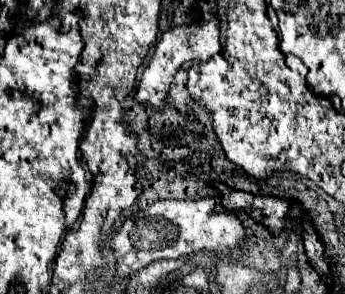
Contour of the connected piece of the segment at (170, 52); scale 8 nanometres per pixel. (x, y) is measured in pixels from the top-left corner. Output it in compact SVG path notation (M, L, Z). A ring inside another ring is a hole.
M214 16L207 22L200 21L197 23L194 21L191 24L186 24L186 26L176 26L176 28L166 30L162 34L162 40L156 44L156 52L154 52L150 66L146 68L140 84L138 84L134 100L138 104L154 106L156 110L162 110L168 104L168 90L170 90L170 84L174 80L174 74L180 70L182 64L191 61L193 65L206 63L221 56L222 46L218 22L217 17Z

